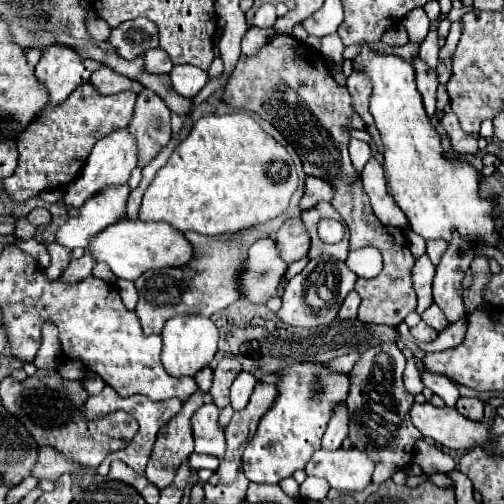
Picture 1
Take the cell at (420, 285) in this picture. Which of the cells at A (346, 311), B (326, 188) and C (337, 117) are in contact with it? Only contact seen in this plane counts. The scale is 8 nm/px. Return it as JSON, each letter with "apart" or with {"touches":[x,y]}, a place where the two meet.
{"A":"apart","B":"apart","C":{"touches":[413,286]}}

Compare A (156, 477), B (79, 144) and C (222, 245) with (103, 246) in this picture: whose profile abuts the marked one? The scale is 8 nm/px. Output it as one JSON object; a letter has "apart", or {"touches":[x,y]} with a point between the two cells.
{"A":"apart","B":"apart","C":{"touches":[171,265]}}

